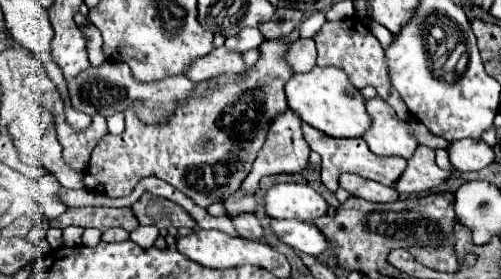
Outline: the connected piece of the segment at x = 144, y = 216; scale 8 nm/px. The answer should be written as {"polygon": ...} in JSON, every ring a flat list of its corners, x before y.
{"polygon":[[144,192,140,200,132,206,132,210,140,224,150,224,156,228,170,228,170,226,194,228,196,226,196,222,190,218,190,214,182,206,174,204,172,200,154,196,150,192]]}

